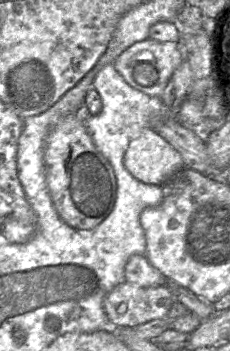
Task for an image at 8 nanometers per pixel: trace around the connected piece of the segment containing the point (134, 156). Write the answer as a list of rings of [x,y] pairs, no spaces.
[[[145,129],[130,143],[124,164],[138,180],[160,186],[186,167],[181,154],[155,129]]]

